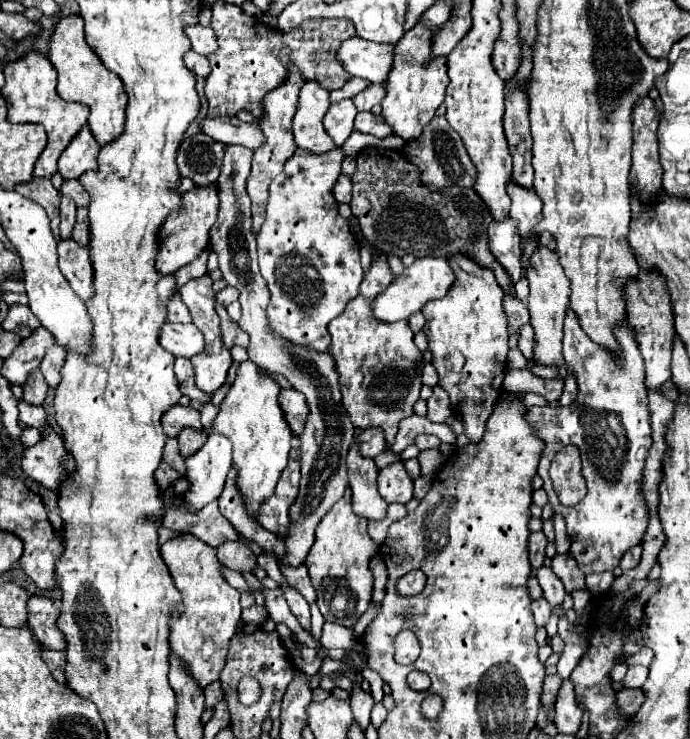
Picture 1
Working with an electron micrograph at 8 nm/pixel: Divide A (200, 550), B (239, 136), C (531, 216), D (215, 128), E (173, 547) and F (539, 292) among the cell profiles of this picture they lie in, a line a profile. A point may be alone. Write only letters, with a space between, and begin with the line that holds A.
A E
B D
C
F

